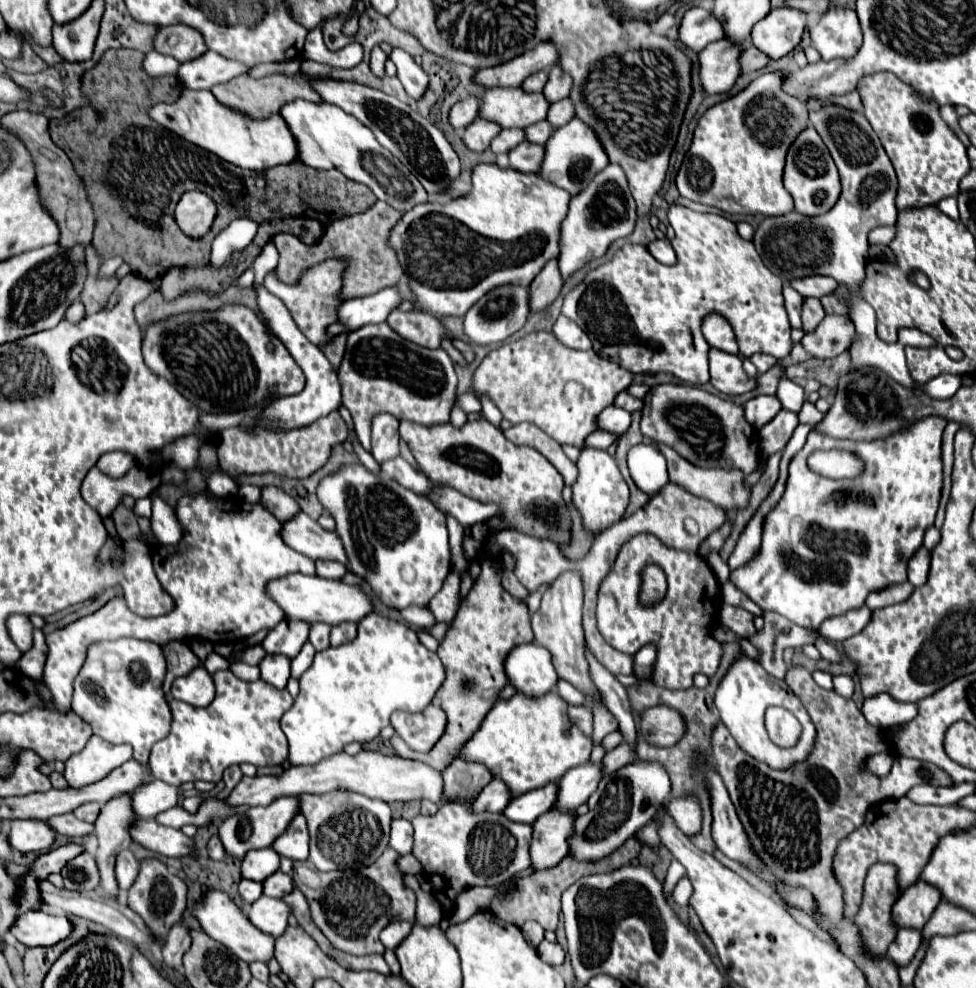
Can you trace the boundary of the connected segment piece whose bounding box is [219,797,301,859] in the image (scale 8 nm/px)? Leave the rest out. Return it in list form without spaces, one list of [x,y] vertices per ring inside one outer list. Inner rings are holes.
[[[283,797],[283,799],[275,799],[275,803],[271,803],[269,807],[249,807],[245,813],[233,815],[229,819],[225,819],[219,827],[219,835],[223,841],[223,847],[229,855],[243,859],[247,851],[251,849],[262,849],[271,846],[271,843],[285,833],[285,829],[289,827],[289,823],[293,821],[293,817],[301,811],[301,801],[299,797]]]

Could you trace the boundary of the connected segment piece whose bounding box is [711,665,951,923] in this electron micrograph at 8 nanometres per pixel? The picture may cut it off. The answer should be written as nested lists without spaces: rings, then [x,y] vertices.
[[[791,667],[785,675],[785,683],[801,699],[817,729],[813,751],[805,761],[789,769],[775,771],[745,753],[723,723],[713,727],[711,749],[717,757],[717,771],[723,777],[761,867],[791,889],[807,889],[813,895],[815,911],[819,911],[817,915],[823,917],[821,921],[839,923],[843,899],[831,871],[837,843],[863,825],[867,807],[873,803],[903,797],[905,791],[923,783],[951,785],[951,779],[947,779],[947,773],[939,771],[933,763],[907,757],[897,757],[891,773],[881,779],[863,771],[861,763],[867,757],[889,748],[887,739],[881,733],[883,730],[867,723],[853,699],[845,699],[835,691],[817,687],[805,667]]]

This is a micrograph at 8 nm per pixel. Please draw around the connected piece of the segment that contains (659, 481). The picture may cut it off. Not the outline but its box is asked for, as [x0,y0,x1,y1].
[627,441,669,497]

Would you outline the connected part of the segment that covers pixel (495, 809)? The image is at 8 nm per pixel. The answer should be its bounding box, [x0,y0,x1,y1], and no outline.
[471,779,511,813]

